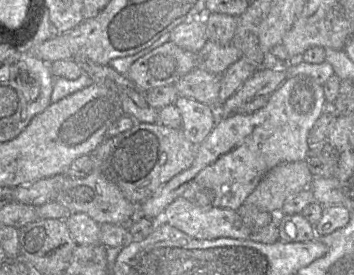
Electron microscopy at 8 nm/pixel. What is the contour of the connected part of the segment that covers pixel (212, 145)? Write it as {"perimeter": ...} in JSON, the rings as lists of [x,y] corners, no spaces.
{"perimeter":[[[306,75],[287,78],[272,94],[267,104],[250,114],[231,113],[218,117],[209,135],[195,149],[195,159],[186,170],[171,178],[154,196],[137,205],[144,217],[160,220],[164,209],[180,197],[190,183],[197,183],[212,194],[213,207],[238,210],[265,174],[273,167],[286,162],[303,161],[310,148],[309,134],[320,117],[326,103],[323,86]]]}

